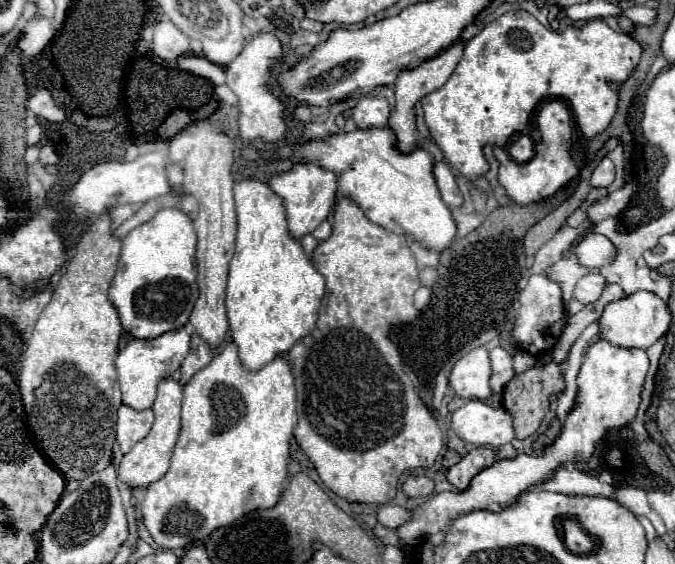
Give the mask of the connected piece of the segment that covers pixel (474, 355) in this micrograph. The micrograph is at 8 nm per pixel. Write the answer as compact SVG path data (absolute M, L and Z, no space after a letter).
M476 347L454 365L450 375L450 387L458 397L484 401L492 395L490 377L490 353L486 351L486 347Z

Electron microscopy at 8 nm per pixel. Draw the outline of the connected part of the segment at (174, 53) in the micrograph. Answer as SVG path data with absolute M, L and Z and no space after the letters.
M158 21L154 25L154 53L160 59L176 61L180 55L190 53L190 37L186 37L174 23Z

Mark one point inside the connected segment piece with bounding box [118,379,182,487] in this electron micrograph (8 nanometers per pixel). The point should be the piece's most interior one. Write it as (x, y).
(149, 459)

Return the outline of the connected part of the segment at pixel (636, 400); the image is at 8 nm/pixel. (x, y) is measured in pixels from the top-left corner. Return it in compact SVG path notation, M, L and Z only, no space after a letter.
M604 339L596 341L588 353L584 355L582 369L578 373L578 397L576 397L576 409L568 415L566 425L560 433L560 437L554 441L554 445L546 447L540 457L534 455L518 455L516 459L496 461L492 467L480 471L470 487L462 493L444 491L438 495L432 495L424 505L412 511L410 523L398 527L398 535L406 545L416 545L426 535L434 535L438 531L444 531L458 515L476 511L476 509L492 509L500 511L502 505L514 503L518 495L534 485L542 483L544 479L552 477L552 473L568 461L586 461L592 453L596 443L606 435L608 429L620 429L628 425L636 409L640 405L640 391L642 383L648 371L648 357L642 349L624 349L618 345L612 345Z

